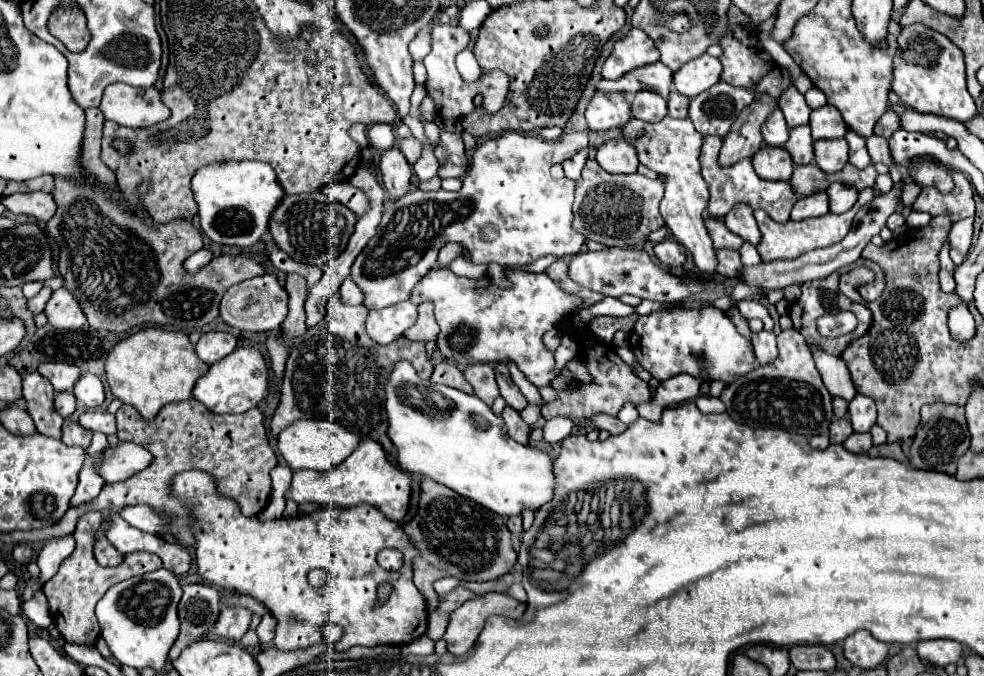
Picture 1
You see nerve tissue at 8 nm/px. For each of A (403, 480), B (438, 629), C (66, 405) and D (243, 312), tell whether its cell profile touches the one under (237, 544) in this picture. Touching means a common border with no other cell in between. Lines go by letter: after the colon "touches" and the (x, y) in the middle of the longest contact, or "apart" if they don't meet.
A: touches (364, 504)
B: touches (427, 623)
C: apart
D: apart

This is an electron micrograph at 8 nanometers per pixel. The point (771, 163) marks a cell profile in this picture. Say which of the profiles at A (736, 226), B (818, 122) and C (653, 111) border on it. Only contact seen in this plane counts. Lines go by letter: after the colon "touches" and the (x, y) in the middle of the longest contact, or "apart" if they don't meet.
A: apart
B: apart
C: apart

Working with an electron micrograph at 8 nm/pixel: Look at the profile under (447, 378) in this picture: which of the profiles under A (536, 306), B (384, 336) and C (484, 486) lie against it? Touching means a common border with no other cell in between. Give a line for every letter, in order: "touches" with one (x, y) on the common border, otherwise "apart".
A: touches (450, 360)
B: apart
C: touches (451, 387)

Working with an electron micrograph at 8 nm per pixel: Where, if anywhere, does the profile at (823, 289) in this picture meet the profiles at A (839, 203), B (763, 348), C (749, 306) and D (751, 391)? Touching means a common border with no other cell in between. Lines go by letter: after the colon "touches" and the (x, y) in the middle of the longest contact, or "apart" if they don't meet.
A: apart
B: apart
C: apart
D: touches (799, 332)

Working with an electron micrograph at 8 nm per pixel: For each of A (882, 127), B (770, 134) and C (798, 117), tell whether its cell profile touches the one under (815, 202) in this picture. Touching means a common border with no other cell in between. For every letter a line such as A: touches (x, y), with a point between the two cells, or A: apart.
A: apart
B: apart
C: apart

